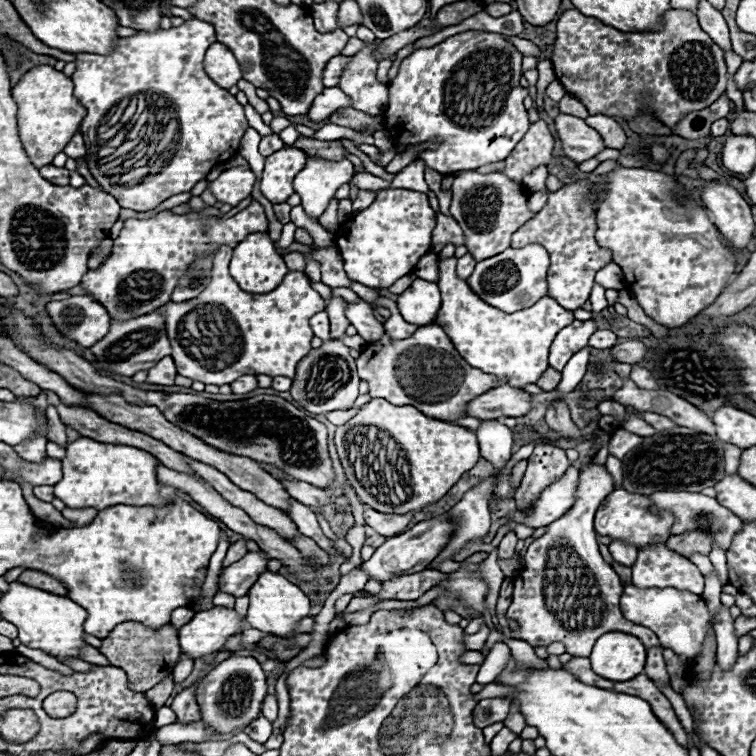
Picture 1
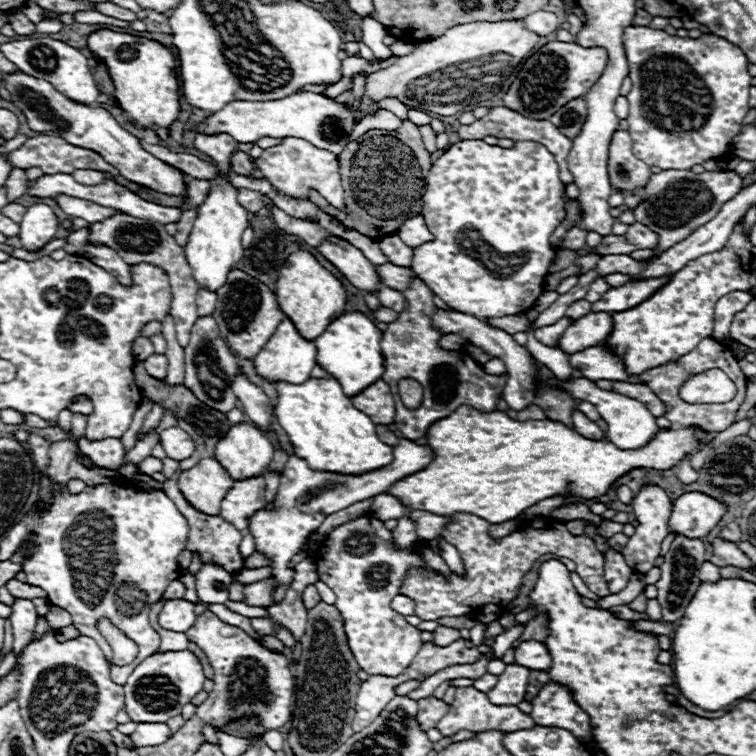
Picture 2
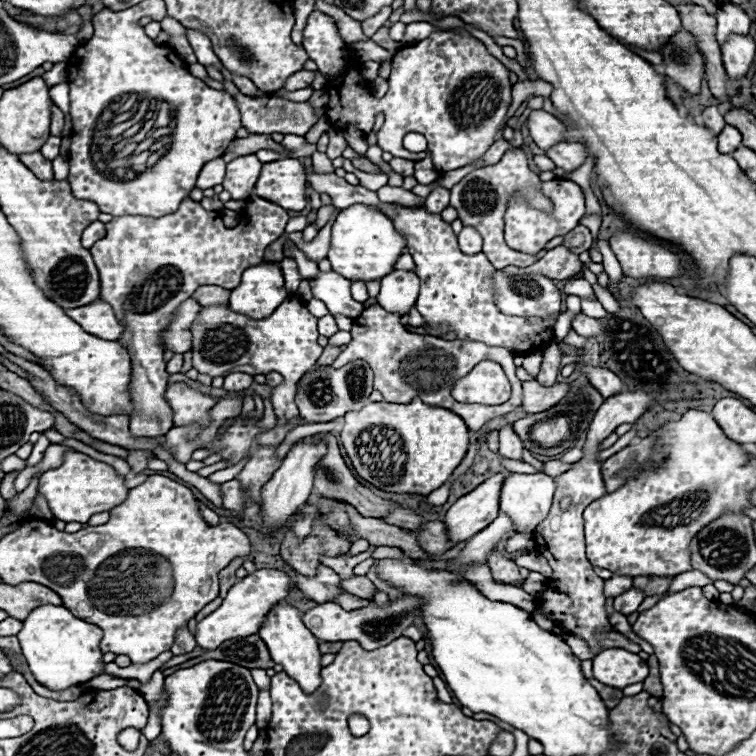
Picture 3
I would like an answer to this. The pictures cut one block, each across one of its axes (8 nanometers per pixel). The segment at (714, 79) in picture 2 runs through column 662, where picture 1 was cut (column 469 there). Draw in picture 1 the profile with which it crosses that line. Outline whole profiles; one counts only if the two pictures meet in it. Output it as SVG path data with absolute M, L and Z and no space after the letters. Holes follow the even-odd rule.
M468 30L454 34L430 48L418 48L400 62L396 78L388 86L388 106L384 112L384 128L388 130L394 146L412 150L430 138L440 138L438 150L420 150L418 158L426 168L444 176L460 170L476 170L484 164L504 160L526 134L530 122L524 108L528 90L520 86L522 54L496 32Z

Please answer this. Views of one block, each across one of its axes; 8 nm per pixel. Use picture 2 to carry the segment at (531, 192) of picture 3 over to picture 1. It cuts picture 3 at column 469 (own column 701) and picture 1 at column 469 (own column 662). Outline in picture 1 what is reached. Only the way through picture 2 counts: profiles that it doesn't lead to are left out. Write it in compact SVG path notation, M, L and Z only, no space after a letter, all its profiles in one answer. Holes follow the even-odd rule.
M468 170L454 176L450 214L462 226L466 236L466 248L478 262L504 252L510 246L512 234L520 226L524 226L524 222L536 216L536 212L528 208L528 198L530 198L528 188L522 188L522 184L506 178L500 172L480 174Z

